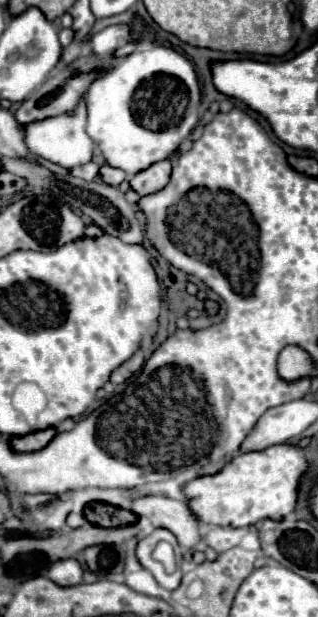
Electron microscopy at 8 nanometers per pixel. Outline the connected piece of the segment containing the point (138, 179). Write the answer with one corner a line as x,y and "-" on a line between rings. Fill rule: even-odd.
169,159
157,161
151,167
147,167
145,171
137,173
131,179
131,187
139,193
139,195
147,195
147,193
155,193
159,189
163,189
169,183
171,177
171,163

